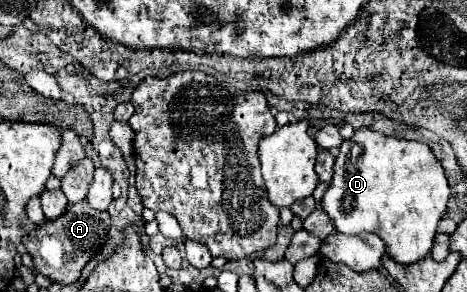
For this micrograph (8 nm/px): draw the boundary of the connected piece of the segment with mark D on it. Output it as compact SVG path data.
M360 128L354 132L350 140L344 140L340 146L340 154L336 156L334 164L334 178L322 198L322 208L334 220L338 232L342 234L374 232L384 240L386 252L396 262L412 264L422 260L430 252L438 220L446 214L448 198L450 198L450 186L444 176L444 168L442 164L438 164L434 152L430 152L430 146L416 140L386 136L370 128Z

